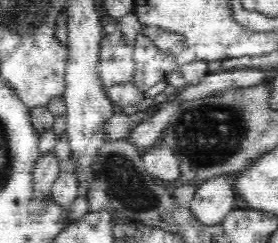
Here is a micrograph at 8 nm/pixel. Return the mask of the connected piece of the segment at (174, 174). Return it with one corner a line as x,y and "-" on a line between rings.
163,145
146,149
142,155
145,170
164,183
176,181
181,176
181,169
176,156

